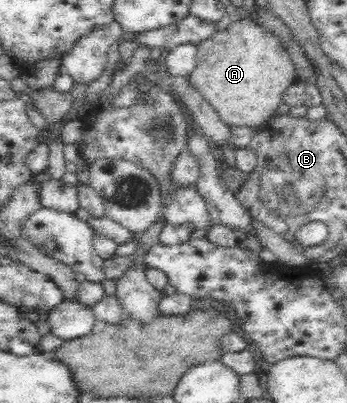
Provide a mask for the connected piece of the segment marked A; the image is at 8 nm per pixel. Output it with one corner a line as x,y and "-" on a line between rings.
248,16
235,19
226,29
215,31
196,45
196,64
187,78
231,128
262,125
283,104
283,90
296,83
288,50
274,34

